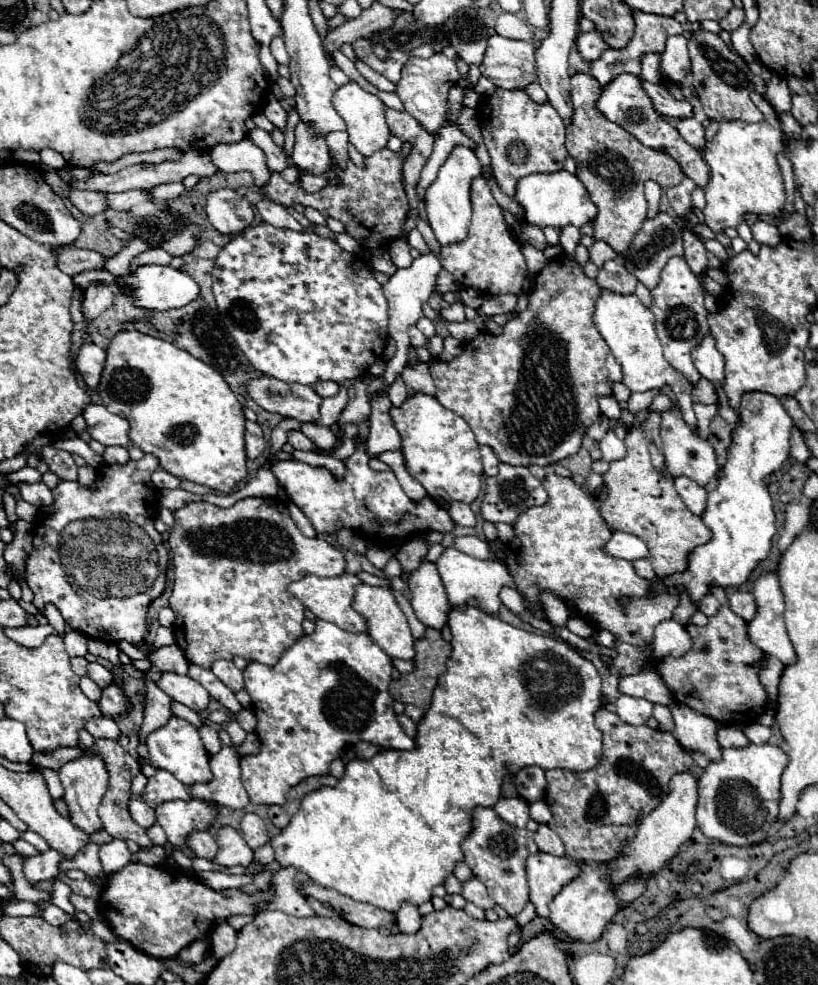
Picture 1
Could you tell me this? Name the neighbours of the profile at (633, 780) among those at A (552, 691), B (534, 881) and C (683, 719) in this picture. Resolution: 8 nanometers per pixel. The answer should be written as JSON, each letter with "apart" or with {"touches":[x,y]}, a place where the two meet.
{"A":{"touches":[601,750]},"B":{"touches":[571,857]},"C":{"touches":[677,740]}}

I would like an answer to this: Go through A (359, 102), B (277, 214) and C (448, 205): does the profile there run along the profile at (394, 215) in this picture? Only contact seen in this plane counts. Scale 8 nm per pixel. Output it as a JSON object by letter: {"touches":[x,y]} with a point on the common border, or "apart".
{"A":{"touches":[375,151]},"B":{"touches":[275,202]},"C":"apart"}

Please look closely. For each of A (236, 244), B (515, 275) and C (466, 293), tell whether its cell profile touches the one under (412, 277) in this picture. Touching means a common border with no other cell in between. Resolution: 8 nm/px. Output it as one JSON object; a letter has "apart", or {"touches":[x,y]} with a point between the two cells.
{"A":{"touches":[386,311]},"B":{"touches":[440,262]},"C":"apart"}

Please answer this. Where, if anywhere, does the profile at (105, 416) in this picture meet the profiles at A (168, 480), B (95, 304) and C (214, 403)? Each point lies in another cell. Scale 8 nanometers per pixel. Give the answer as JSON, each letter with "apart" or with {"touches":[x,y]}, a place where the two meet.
{"A":"apart","B":"apart","C":{"touches":[121,416]}}

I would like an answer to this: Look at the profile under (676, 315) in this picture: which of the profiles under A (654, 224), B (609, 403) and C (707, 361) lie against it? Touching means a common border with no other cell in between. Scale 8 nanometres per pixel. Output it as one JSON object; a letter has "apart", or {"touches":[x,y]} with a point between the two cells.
{"A":{"touches":[663,267]},"B":"apart","C":{"touches":[692,358]}}

